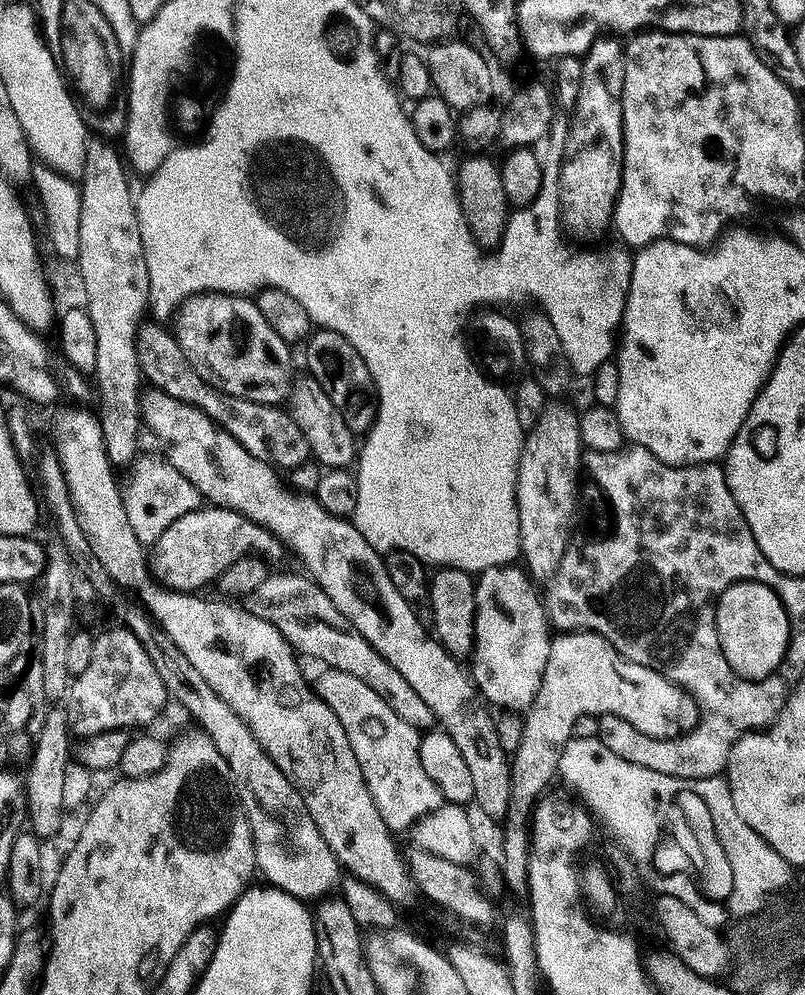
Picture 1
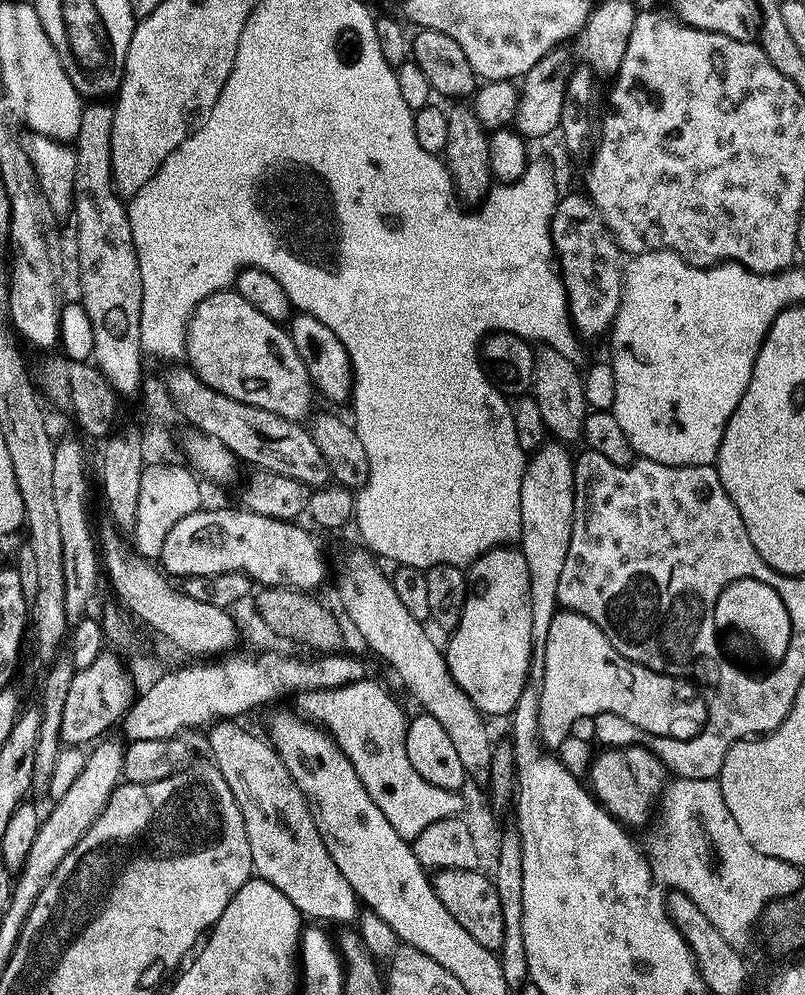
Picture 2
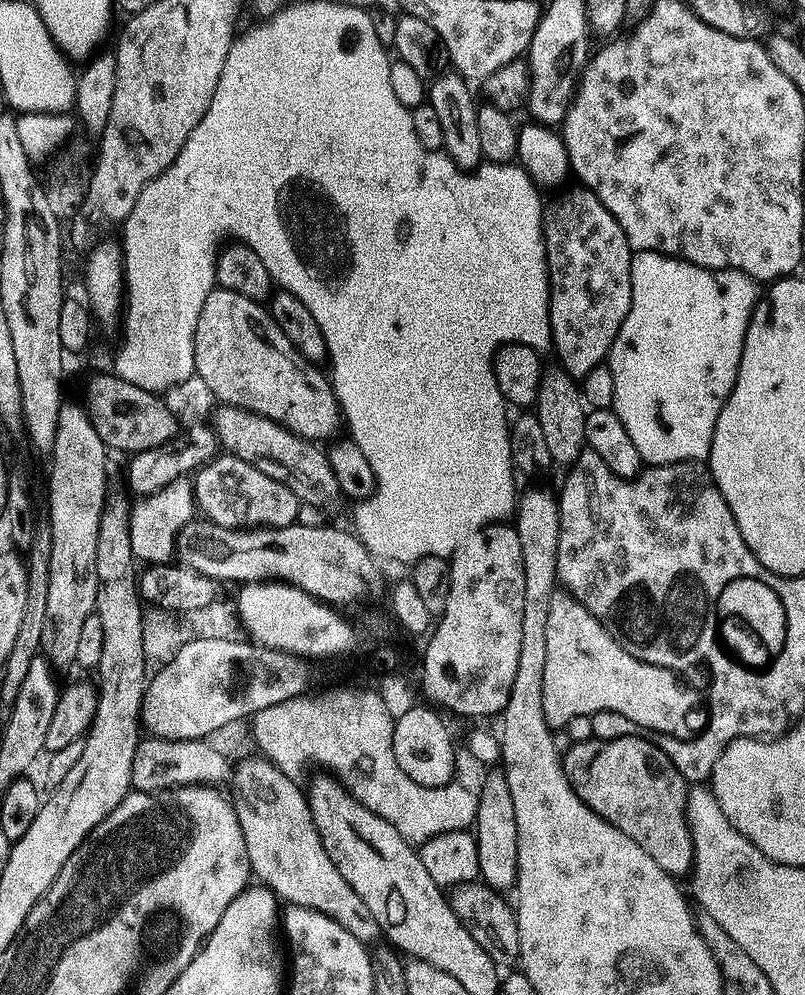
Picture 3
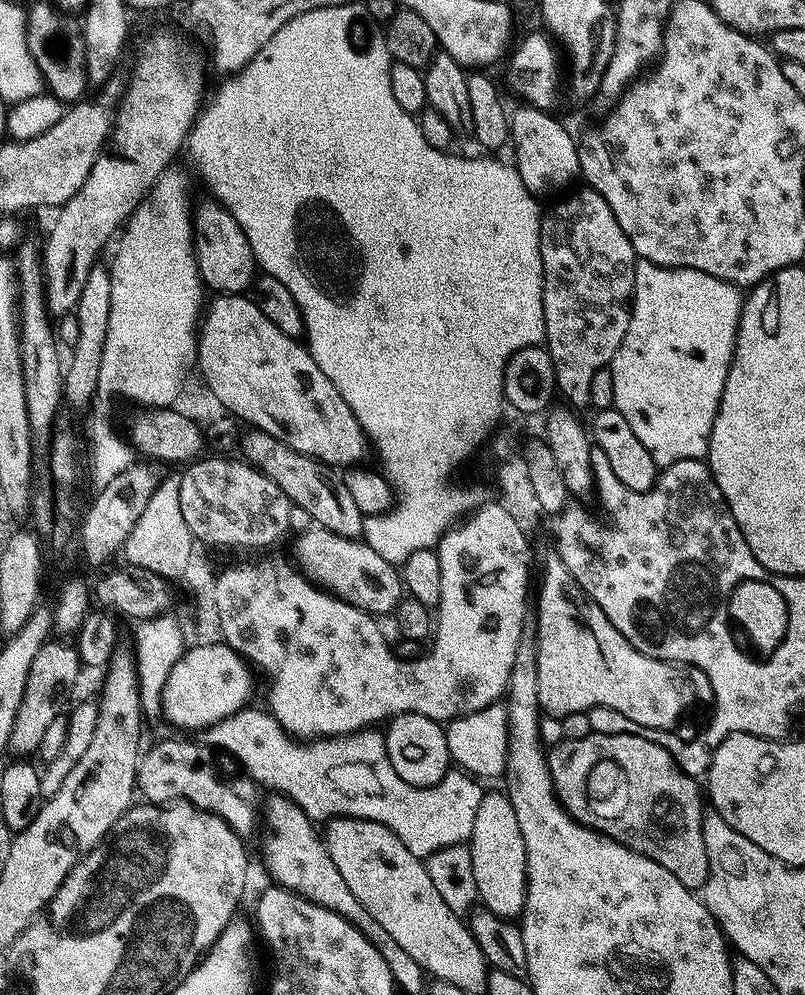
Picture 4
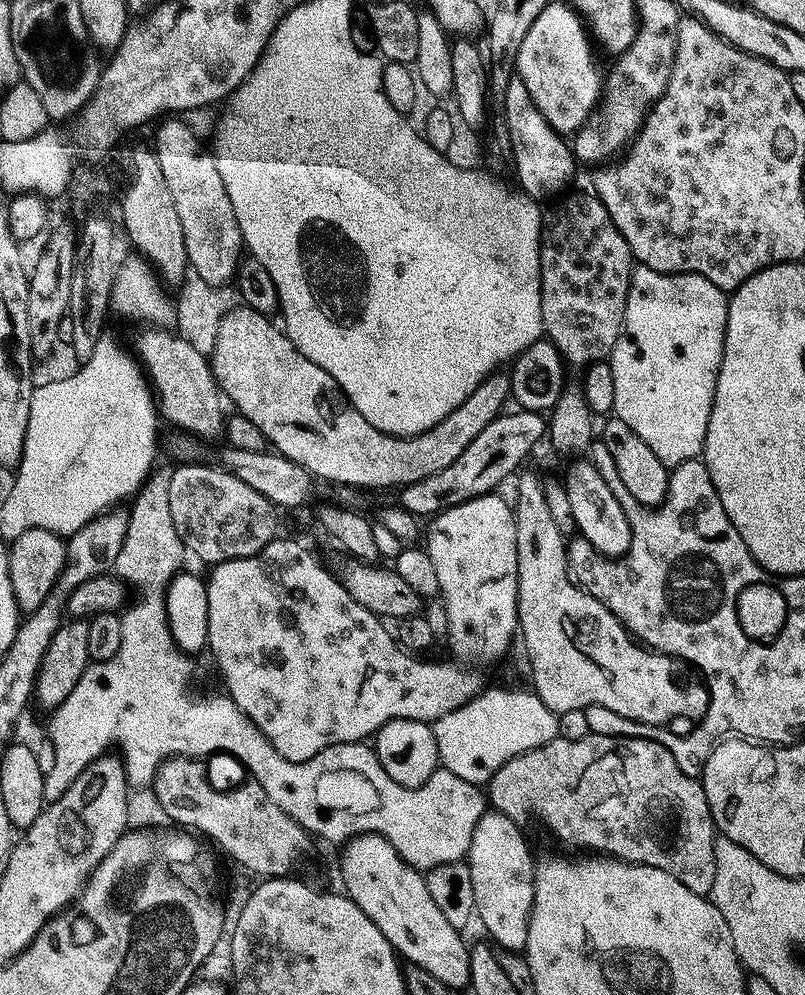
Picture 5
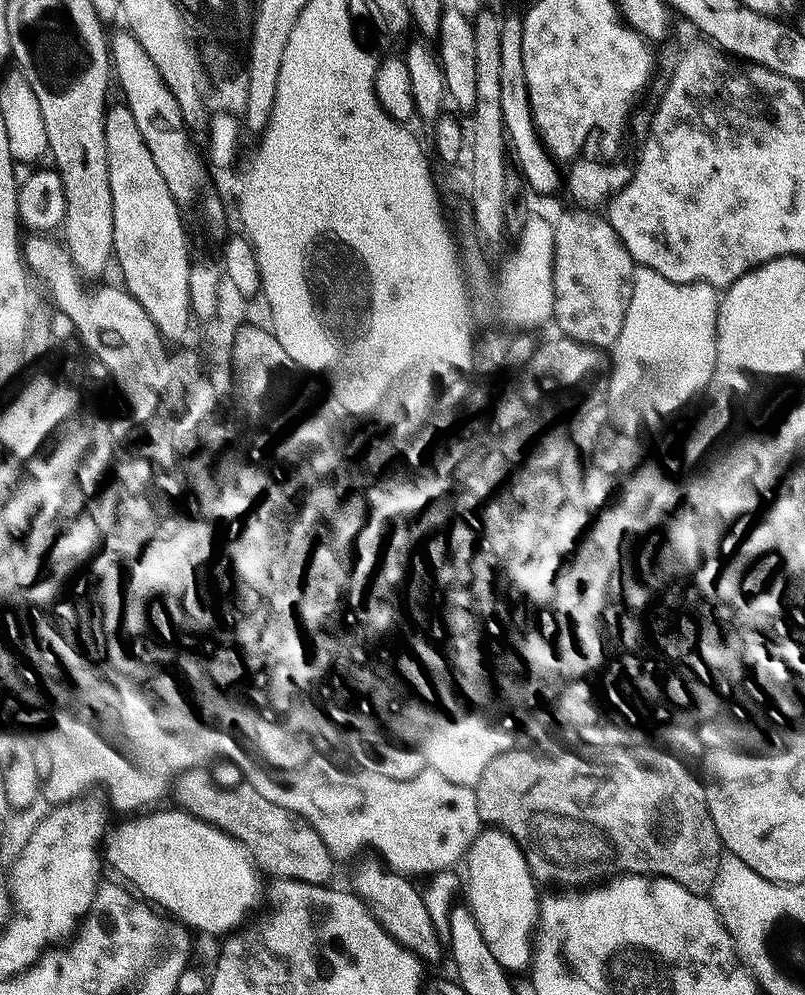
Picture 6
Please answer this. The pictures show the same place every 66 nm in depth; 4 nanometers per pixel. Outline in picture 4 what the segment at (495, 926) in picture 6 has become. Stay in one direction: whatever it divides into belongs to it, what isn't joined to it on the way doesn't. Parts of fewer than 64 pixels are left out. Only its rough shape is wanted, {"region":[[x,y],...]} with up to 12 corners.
{"region":[[489,791],[470,841],[479,903],[516,922],[526,838],[507,791]]}

